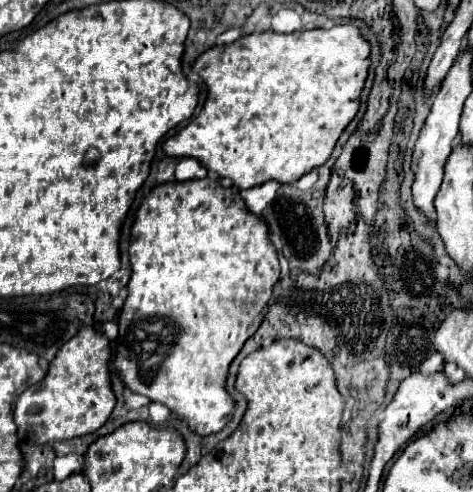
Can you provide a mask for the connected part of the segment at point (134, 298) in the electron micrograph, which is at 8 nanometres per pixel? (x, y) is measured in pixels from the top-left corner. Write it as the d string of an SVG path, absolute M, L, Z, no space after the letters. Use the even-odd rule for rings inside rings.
M200 178L200 180L188 180L188 182L166 182L166 184L152 188L152 192L142 200L140 208L136 210L130 234L132 234L132 240L130 240L128 254L130 254L132 274L130 274L130 282L128 282L128 296L118 314L120 334L114 342L114 348L116 348L116 356L114 356L114 364L112 364L114 372L120 376L120 380L124 382L124 386L128 390L150 398L150 402L160 402L160 404L168 406L170 412L174 412L178 418L186 420L188 428L194 434L198 434L198 436L216 434L226 426L226 422L230 420L230 414L234 410L234 402L228 396L228 392L224 390L228 366L234 360L234 356L240 352L244 342L258 330L260 322L264 320L264 314L268 310L268 300L272 294L272 286L280 278L278 254L276 254L276 248L272 246L272 242L268 240L268 228L258 216L248 212L246 204L238 192L234 192L232 188L224 188L218 180Z

